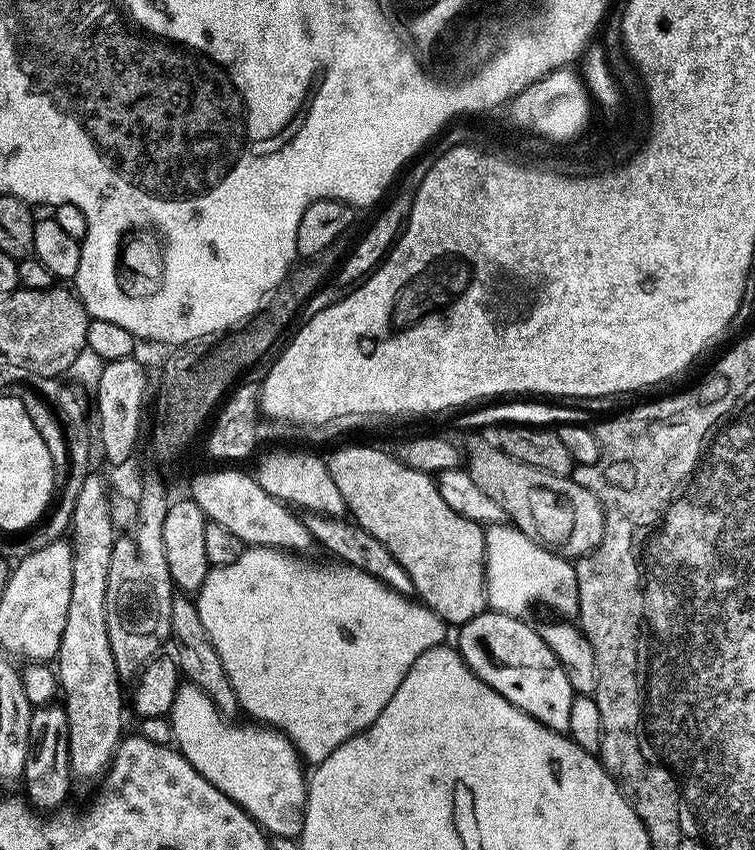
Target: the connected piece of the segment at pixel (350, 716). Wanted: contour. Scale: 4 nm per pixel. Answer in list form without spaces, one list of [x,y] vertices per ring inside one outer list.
[[[248,546],[238,558],[238,562],[230,562],[230,566],[211,569],[194,600],[198,614],[202,618],[202,626],[206,626],[206,634],[210,642],[214,642],[214,650],[218,650],[218,658],[222,658],[226,678],[230,678],[230,686],[234,686],[237,705],[243,711],[245,708],[252,715],[249,717],[253,721],[269,728],[278,728],[286,733],[292,739],[301,757],[312,766],[330,758],[330,754],[334,754],[334,750],[338,750],[338,746],[342,746],[342,742],[346,742],[351,736],[365,732],[374,722],[374,718],[378,718],[378,714],[386,710],[386,702],[394,698],[394,690],[402,686],[402,678],[406,678],[410,666],[414,666],[414,662],[418,662],[418,658],[422,658],[426,650],[437,648],[439,644],[445,643],[444,635],[450,632],[449,625],[445,624],[444,619],[434,614],[434,610],[420,603],[419,599],[395,592],[378,578],[357,568],[335,567],[331,568],[328,564],[307,564],[304,558],[283,548]]]

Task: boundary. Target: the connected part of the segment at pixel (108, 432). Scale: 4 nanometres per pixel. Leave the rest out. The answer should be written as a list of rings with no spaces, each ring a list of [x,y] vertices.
[[[135,355],[107,361],[96,380],[96,420],[100,423],[100,448],[112,464],[124,464],[136,450],[144,395],[148,392],[148,372]]]

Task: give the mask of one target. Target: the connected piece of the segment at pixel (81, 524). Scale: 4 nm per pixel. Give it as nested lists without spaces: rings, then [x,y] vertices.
[[[88,474],[82,482],[81,488],[78,490],[76,504],[73,506],[72,525],[70,527],[70,543],[72,546],[72,561],[74,562],[74,586],[70,586],[70,614],[66,614],[66,630],[62,630],[62,638],[60,639],[60,648],[56,651],[56,659],[54,661],[54,671],[58,677],[58,688],[62,693],[62,707],[66,714],[66,722],[68,723],[68,753],[70,754],[70,766],[72,767],[73,777],[77,781],[80,780],[96,780],[108,771],[108,766],[112,762],[112,756],[116,752],[116,747],[120,745],[122,737],[125,735],[124,729],[124,708],[126,712],[126,696],[124,700],[124,692],[122,681],[118,670],[114,666],[114,654],[110,650],[110,634],[106,634],[106,578],[110,574],[110,554],[112,553],[112,544],[116,540],[117,533],[114,531],[110,510],[108,509],[108,497],[110,488],[104,485],[104,480],[100,476]]]

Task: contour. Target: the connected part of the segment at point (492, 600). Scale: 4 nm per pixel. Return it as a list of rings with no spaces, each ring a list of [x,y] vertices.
[[[489,524],[484,528],[484,577],[488,608],[507,616],[527,617],[535,604],[549,608],[560,618],[576,618],[578,606],[578,574],[567,556],[559,556],[534,542],[519,530],[508,532],[509,525]]]

